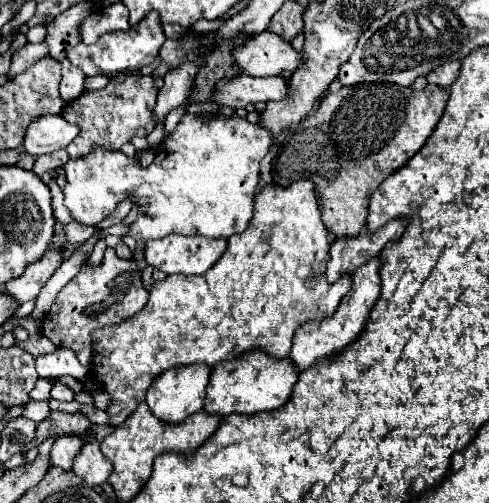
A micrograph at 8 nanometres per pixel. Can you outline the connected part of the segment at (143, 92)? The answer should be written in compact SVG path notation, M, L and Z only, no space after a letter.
M127 72L127 76L113 76L111 82L93 92L83 92L77 100L67 102L61 116L67 122L79 126L79 136L69 144L67 152L71 158L87 156L95 148L121 150L133 136L149 136L155 128L155 100L157 88L151 76L141 76L139 72Z

